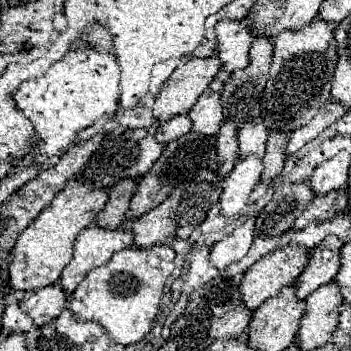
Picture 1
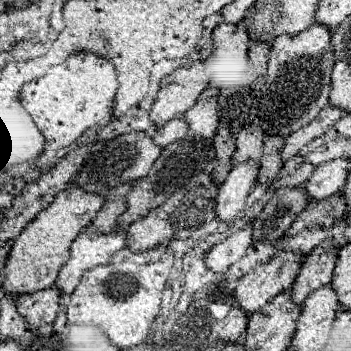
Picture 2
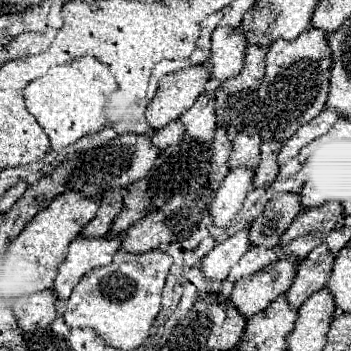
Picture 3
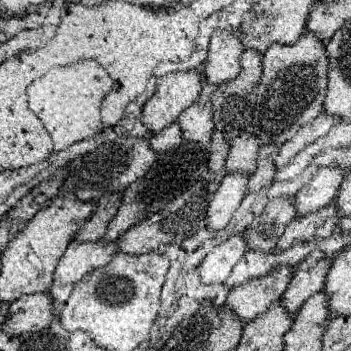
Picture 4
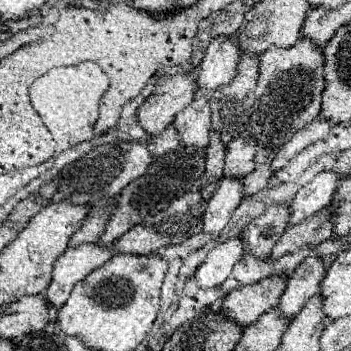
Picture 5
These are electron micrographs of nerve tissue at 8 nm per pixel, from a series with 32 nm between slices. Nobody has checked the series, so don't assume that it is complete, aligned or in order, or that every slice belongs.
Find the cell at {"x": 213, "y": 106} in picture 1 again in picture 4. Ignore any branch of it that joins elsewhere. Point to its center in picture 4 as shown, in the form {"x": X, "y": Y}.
{"x": 197, "y": 124}

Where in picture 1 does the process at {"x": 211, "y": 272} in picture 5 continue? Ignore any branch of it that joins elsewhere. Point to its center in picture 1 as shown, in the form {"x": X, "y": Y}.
{"x": 226, "y": 252}

